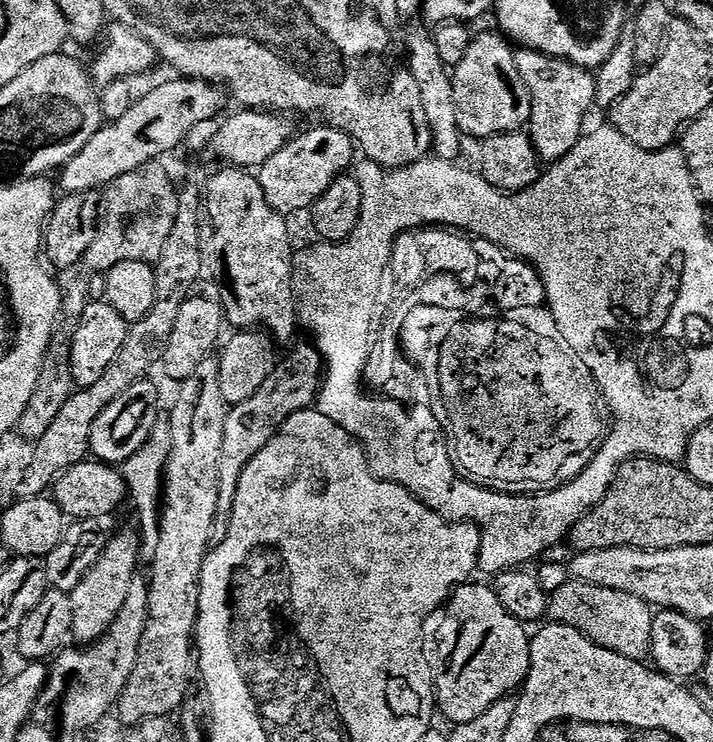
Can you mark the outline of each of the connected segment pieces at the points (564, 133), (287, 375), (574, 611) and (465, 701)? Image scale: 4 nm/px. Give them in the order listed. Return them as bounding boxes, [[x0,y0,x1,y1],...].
[[519,54,596,162],[221,343,326,486],[550,582,653,660],[436,582,530,725]]

